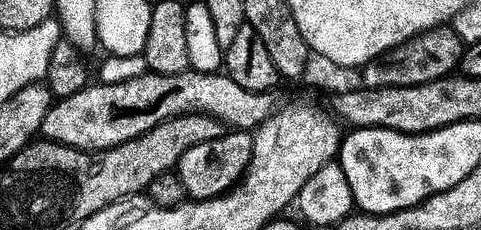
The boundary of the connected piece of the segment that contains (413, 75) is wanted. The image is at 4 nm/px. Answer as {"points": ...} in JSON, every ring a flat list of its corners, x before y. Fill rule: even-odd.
{"points":[[440,28,418,34,405,44,393,48,380,58,374,58,362,67,362,89,413,88,417,85,441,81,442,78,449,78,459,70,459,62,463,58,464,49,462,39,451,28]]}

